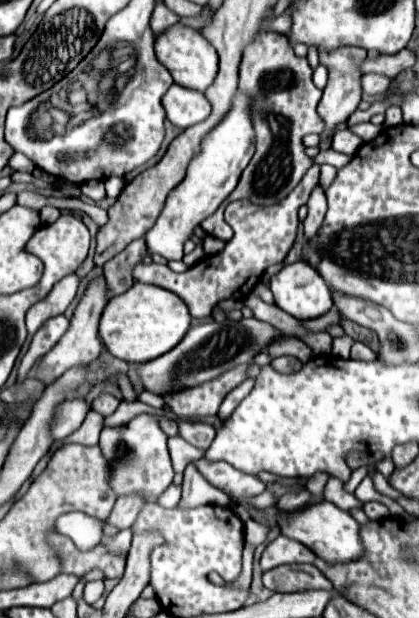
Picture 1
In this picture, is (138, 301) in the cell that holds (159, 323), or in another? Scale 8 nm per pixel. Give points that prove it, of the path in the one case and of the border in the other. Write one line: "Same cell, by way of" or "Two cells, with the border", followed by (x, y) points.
Same cell, by way of (152, 309)

